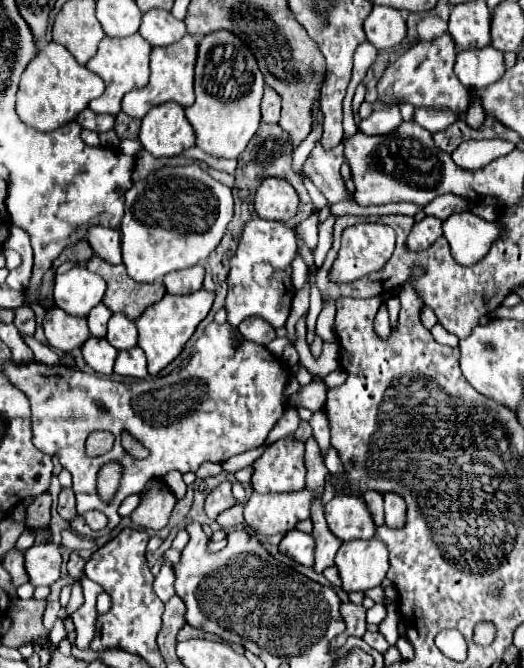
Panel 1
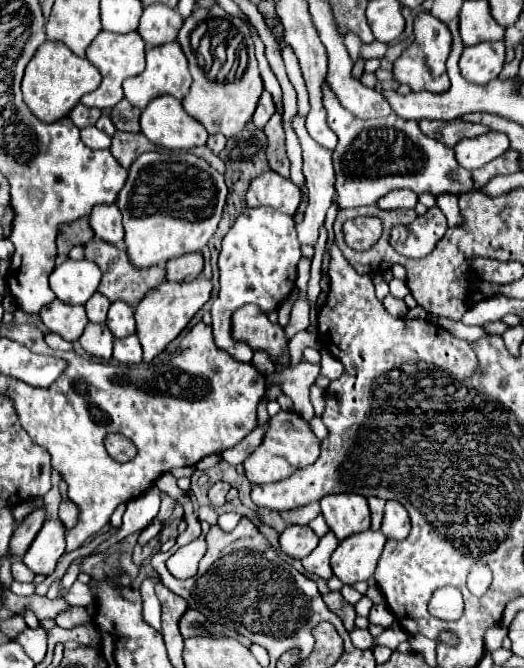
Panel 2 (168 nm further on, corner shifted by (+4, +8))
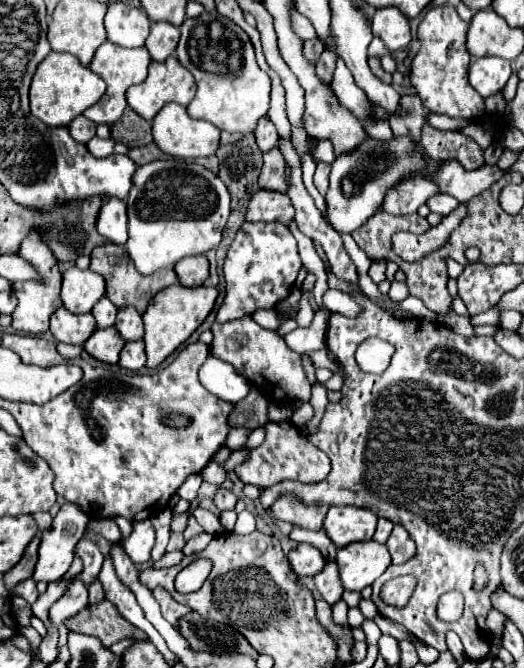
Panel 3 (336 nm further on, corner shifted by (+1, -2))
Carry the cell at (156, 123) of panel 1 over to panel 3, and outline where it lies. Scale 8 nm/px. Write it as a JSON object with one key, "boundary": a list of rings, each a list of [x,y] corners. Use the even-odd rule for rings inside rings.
{"boundary":[[[169,103],[165,105],[153,119],[153,141],[155,145],[173,157],[183,157],[183,159],[197,159],[197,157],[209,157],[215,155],[219,147],[219,131],[213,127],[209,121],[199,121],[191,119],[185,111],[183,105],[179,103]]]}

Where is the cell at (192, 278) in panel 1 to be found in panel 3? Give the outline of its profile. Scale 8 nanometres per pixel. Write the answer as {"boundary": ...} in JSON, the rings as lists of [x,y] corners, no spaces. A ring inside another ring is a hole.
{"boundary":[[[195,255],[195,257],[181,259],[175,265],[175,273],[177,273],[179,283],[183,287],[199,287],[209,277],[209,261],[207,261],[205,255]]]}

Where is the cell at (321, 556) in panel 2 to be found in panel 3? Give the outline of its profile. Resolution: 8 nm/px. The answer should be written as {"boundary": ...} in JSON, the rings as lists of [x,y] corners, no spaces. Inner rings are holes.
{"boundary":[[[327,561],[327,565],[323,567],[321,573],[317,573],[313,577],[317,589],[321,591],[323,599],[327,603],[335,603],[337,599],[341,599],[341,593],[343,593],[343,587],[341,587],[341,581],[339,581],[339,573],[337,573],[337,563],[335,561]]]}

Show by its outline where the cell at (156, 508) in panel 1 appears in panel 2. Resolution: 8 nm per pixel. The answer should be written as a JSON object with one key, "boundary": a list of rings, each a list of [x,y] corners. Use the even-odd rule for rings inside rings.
{"boundary":[[[162,493],[162,505],[160,505],[158,519],[160,519],[160,521],[166,521],[166,519],[172,515],[172,511],[174,511],[174,505],[176,505],[176,501],[174,501],[172,497],[168,497],[168,495],[164,495],[164,493]]]}

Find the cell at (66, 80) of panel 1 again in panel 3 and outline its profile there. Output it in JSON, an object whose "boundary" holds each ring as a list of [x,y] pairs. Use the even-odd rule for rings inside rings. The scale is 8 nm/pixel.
{"boundary":[[[51,51],[33,75],[33,83],[29,89],[31,113],[37,119],[41,119],[47,127],[63,127],[63,125],[69,125],[87,107],[95,105],[103,97],[103,93],[105,93],[105,81],[97,73],[81,65],[77,57],[69,53]]]}

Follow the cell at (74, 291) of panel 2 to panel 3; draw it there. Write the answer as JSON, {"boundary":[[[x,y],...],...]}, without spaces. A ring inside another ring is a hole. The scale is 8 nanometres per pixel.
{"boundary":[[[71,267],[63,273],[61,301],[71,313],[89,313],[93,305],[105,295],[105,279],[93,271]]]}

